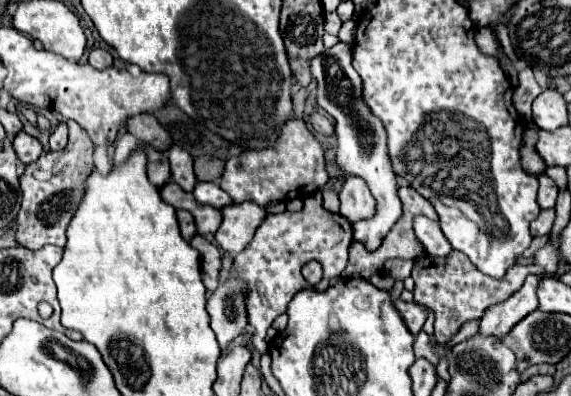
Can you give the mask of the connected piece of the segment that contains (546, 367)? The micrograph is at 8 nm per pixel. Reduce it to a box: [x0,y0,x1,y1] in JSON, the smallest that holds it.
[523,364,555,380]

